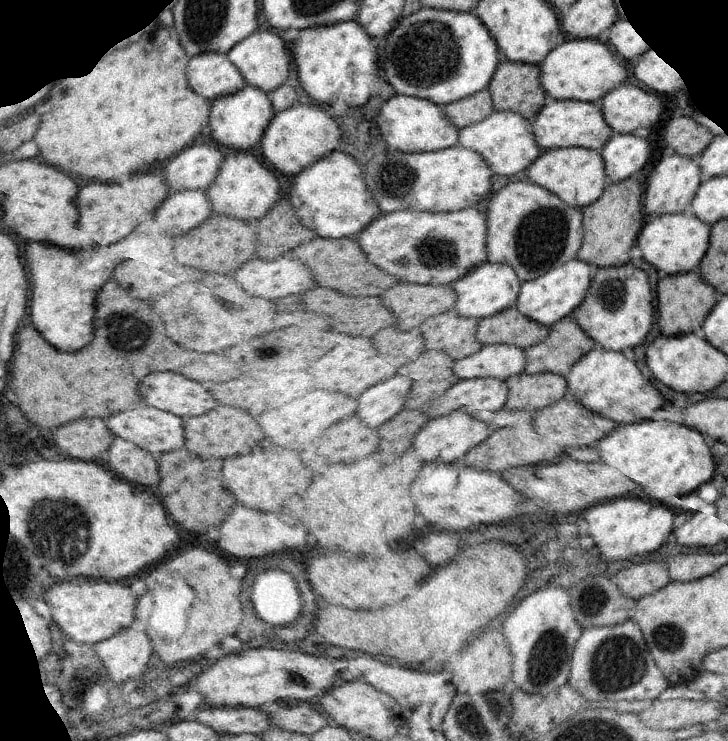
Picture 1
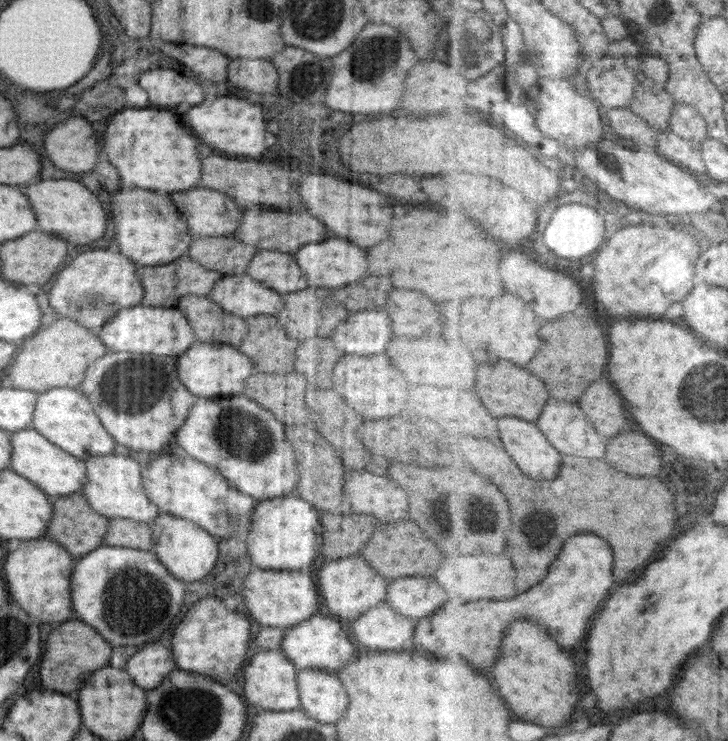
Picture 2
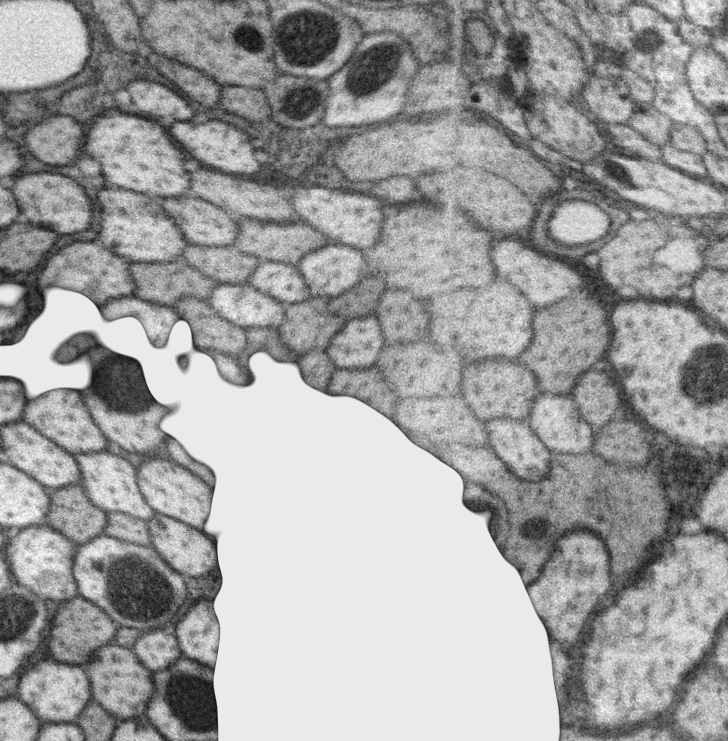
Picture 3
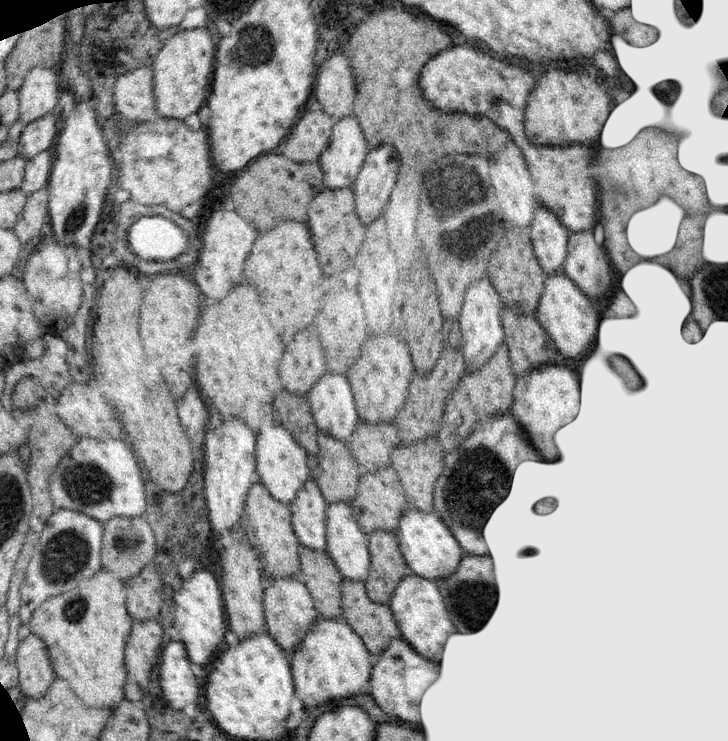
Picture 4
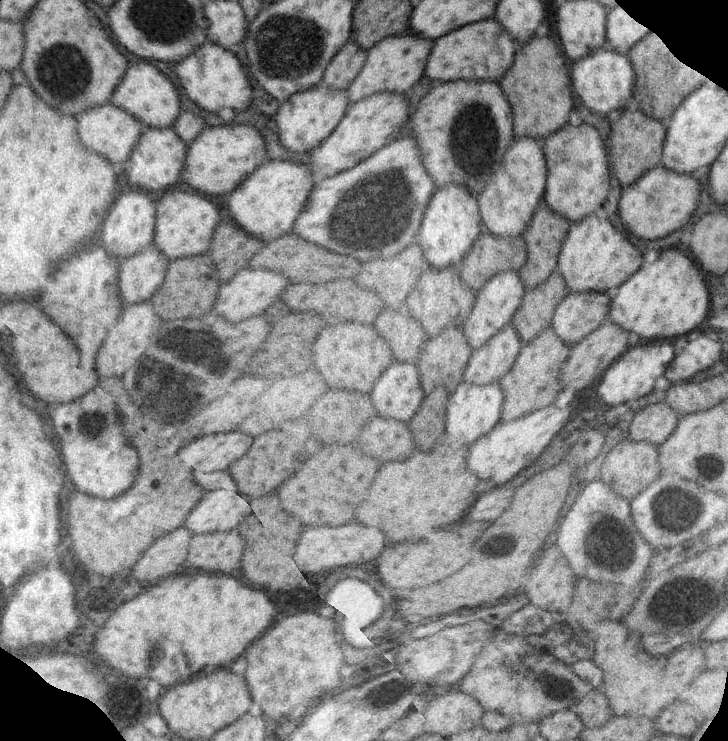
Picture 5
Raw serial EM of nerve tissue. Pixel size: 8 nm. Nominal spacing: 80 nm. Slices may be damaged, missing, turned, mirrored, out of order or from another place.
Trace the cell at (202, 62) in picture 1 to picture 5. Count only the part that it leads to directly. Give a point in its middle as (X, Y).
(110, 130)

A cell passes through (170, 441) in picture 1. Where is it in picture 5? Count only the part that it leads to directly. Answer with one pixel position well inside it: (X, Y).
(224, 511)

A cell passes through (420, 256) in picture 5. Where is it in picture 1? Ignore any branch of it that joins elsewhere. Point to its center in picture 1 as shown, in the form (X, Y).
(416, 303)

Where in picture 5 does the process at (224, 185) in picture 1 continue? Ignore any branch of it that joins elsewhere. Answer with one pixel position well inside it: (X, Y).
(185, 220)

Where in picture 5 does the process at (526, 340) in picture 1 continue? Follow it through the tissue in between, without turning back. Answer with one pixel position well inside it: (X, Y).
(488, 252)

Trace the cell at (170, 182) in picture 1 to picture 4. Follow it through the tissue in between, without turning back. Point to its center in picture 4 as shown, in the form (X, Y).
(586, 265)

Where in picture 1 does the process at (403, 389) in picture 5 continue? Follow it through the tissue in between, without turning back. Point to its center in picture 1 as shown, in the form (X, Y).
(381, 403)

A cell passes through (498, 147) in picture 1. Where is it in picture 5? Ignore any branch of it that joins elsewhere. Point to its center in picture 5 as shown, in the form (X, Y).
(391, 61)

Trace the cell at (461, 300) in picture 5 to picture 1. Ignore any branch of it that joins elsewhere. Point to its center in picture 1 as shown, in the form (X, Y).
(446, 331)

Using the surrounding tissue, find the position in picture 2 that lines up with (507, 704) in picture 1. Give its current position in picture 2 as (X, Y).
(431, 44)

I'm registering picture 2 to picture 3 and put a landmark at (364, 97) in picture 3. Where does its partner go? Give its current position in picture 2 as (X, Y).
(367, 84)

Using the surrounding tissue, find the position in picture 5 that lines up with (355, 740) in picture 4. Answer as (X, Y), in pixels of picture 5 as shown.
(644, 200)

